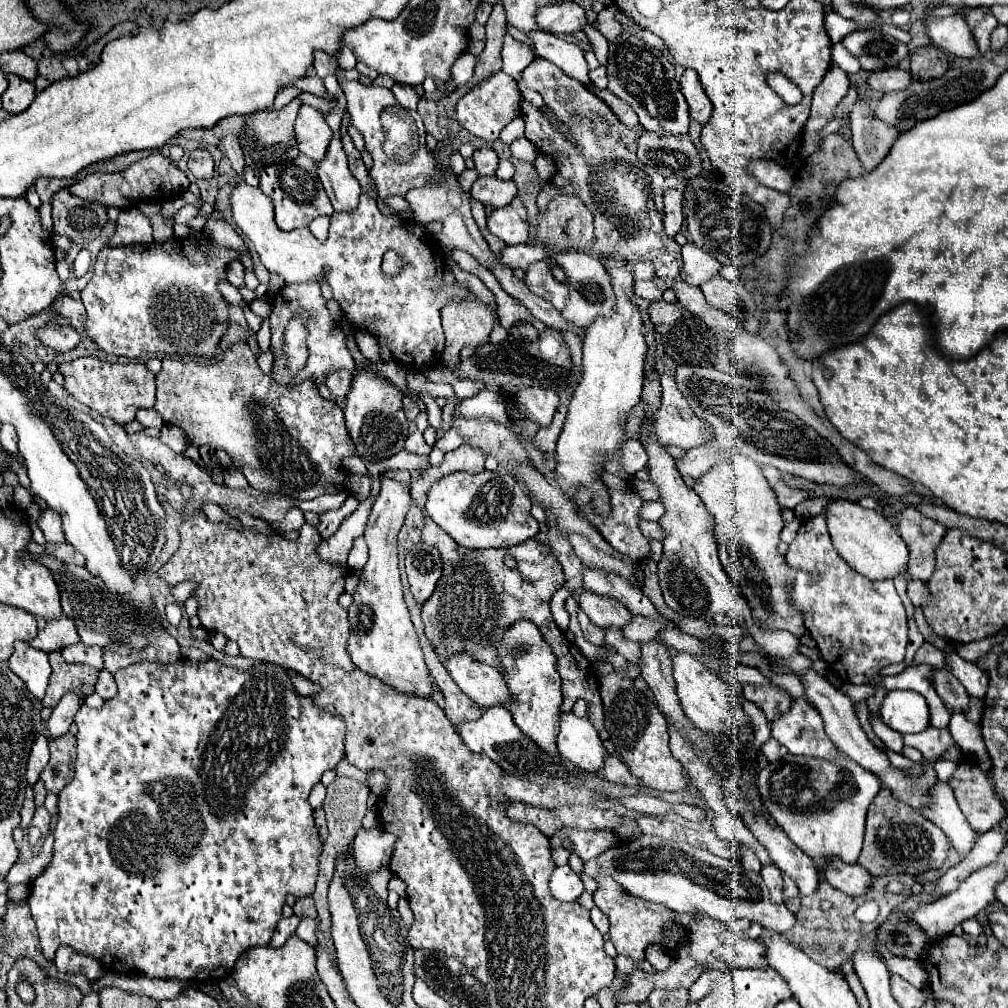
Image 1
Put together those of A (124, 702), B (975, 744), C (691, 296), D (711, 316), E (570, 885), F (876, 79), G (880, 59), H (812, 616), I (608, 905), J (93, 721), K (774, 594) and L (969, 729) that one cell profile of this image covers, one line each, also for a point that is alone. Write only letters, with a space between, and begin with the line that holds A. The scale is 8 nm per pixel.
A J
B L
C D
E
F
G
H
I
K

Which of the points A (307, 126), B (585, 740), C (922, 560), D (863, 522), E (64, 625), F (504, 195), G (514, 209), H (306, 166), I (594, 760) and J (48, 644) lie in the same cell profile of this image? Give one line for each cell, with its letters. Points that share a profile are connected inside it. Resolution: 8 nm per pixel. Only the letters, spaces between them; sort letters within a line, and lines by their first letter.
A
B I
C
D
E J
F
G
H

